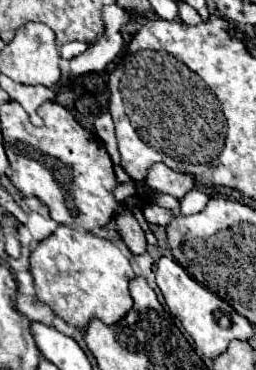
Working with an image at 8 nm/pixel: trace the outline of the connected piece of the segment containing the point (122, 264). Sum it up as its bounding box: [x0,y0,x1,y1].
[30,225,134,331]

